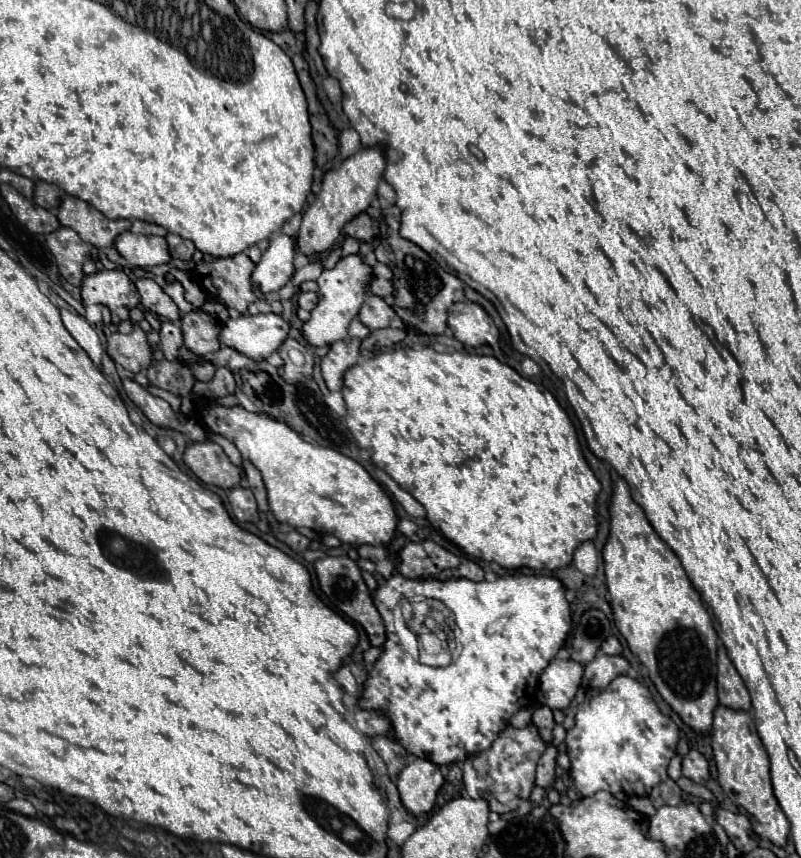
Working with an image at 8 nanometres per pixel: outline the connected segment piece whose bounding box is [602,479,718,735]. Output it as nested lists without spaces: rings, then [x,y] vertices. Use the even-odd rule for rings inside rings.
[[[624,479],[614,485],[614,497],[610,503],[610,537],[602,553],[616,627],[626,639],[630,651],[646,665],[660,697],[696,733],[708,735],[712,729],[712,713],[718,705],[718,635],[702,597],[684,573],[680,559],[656,535],[640,505],[632,501],[630,487]]]

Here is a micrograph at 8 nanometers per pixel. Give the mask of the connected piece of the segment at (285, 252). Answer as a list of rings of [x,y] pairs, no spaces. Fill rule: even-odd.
[[[280,235],[280,237],[272,239],[270,247],[262,253],[262,259],[260,259],[260,263],[256,265],[256,269],[252,273],[252,287],[258,289],[258,291],[262,291],[264,295],[280,291],[290,281],[290,277],[294,273],[294,267],[292,267],[294,255],[296,255],[296,241],[292,237]]]

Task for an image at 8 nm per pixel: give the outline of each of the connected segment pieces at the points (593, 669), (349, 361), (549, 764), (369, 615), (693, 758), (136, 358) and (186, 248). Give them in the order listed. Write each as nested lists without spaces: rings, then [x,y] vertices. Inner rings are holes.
[[[596,655],[588,665],[584,665],[584,679],[582,685],[584,687],[608,687],[608,683],[618,677],[624,675],[628,671],[628,661],[624,657],[618,655]]]
[[[354,319],[348,327],[348,335],[342,341],[330,345],[330,351],[322,357],[322,377],[330,391],[342,391],[344,387],[344,373],[358,363],[360,359],[360,343],[370,331]]]
[[[548,744],[545,751],[546,752],[539,759],[535,776],[535,785],[544,787],[544,789],[550,787],[555,780],[558,749],[554,745]]]
[[[324,557],[324,559],[314,561],[314,569],[316,569],[318,581],[320,581],[320,589],[322,589],[322,593],[328,597],[328,601],[330,601],[338,611],[342,611],[346,617],[350,617],[352,621],[356,621],[358,625],[364,627],[364,631],[366,631],[366,635],[368,635],[368,639],[370,639],[370,645],[380,647],[380,645],[386,641],[384,623],[382,623],[382,619],[380,619],[380,613],[376,611],[374,603],[372,603],[370,593],[368,593],[368,597],[366,597],[366,583],[362,583],[358,565],[356,565],[352,559],[348,559],[348,557]]]
[[[692,749],[688,755],[684,755],[684,759],[682,759],[682,773],[684,773],[684,777],[692,779],[698,785],[704,785],[710,779],[708,761],[696,749]]]
[[[136,327],[132,333],[112,333],[108,337],[108,355],[114,359],[114,363],[122,365],[124,369],[138,373],[150,365],[150,345],[146,341],[146,333]]]
[[[166,235],[166,241],[168,241],[168,249],[172,253],[172,259],[182,259],[182,261],[190,261],[192,255],[194,255],[194,243],[192,241],[186,241],[178,235]]]

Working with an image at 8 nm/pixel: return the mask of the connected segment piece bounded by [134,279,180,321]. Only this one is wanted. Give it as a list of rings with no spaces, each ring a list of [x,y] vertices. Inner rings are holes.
[[[138,279],[134,285],[140,293],[140,303],[144,309],[148,309],[168,321],[180,319],[180,311],[176,307],[176,303],[164,293],[164,289],[154,279]]]

